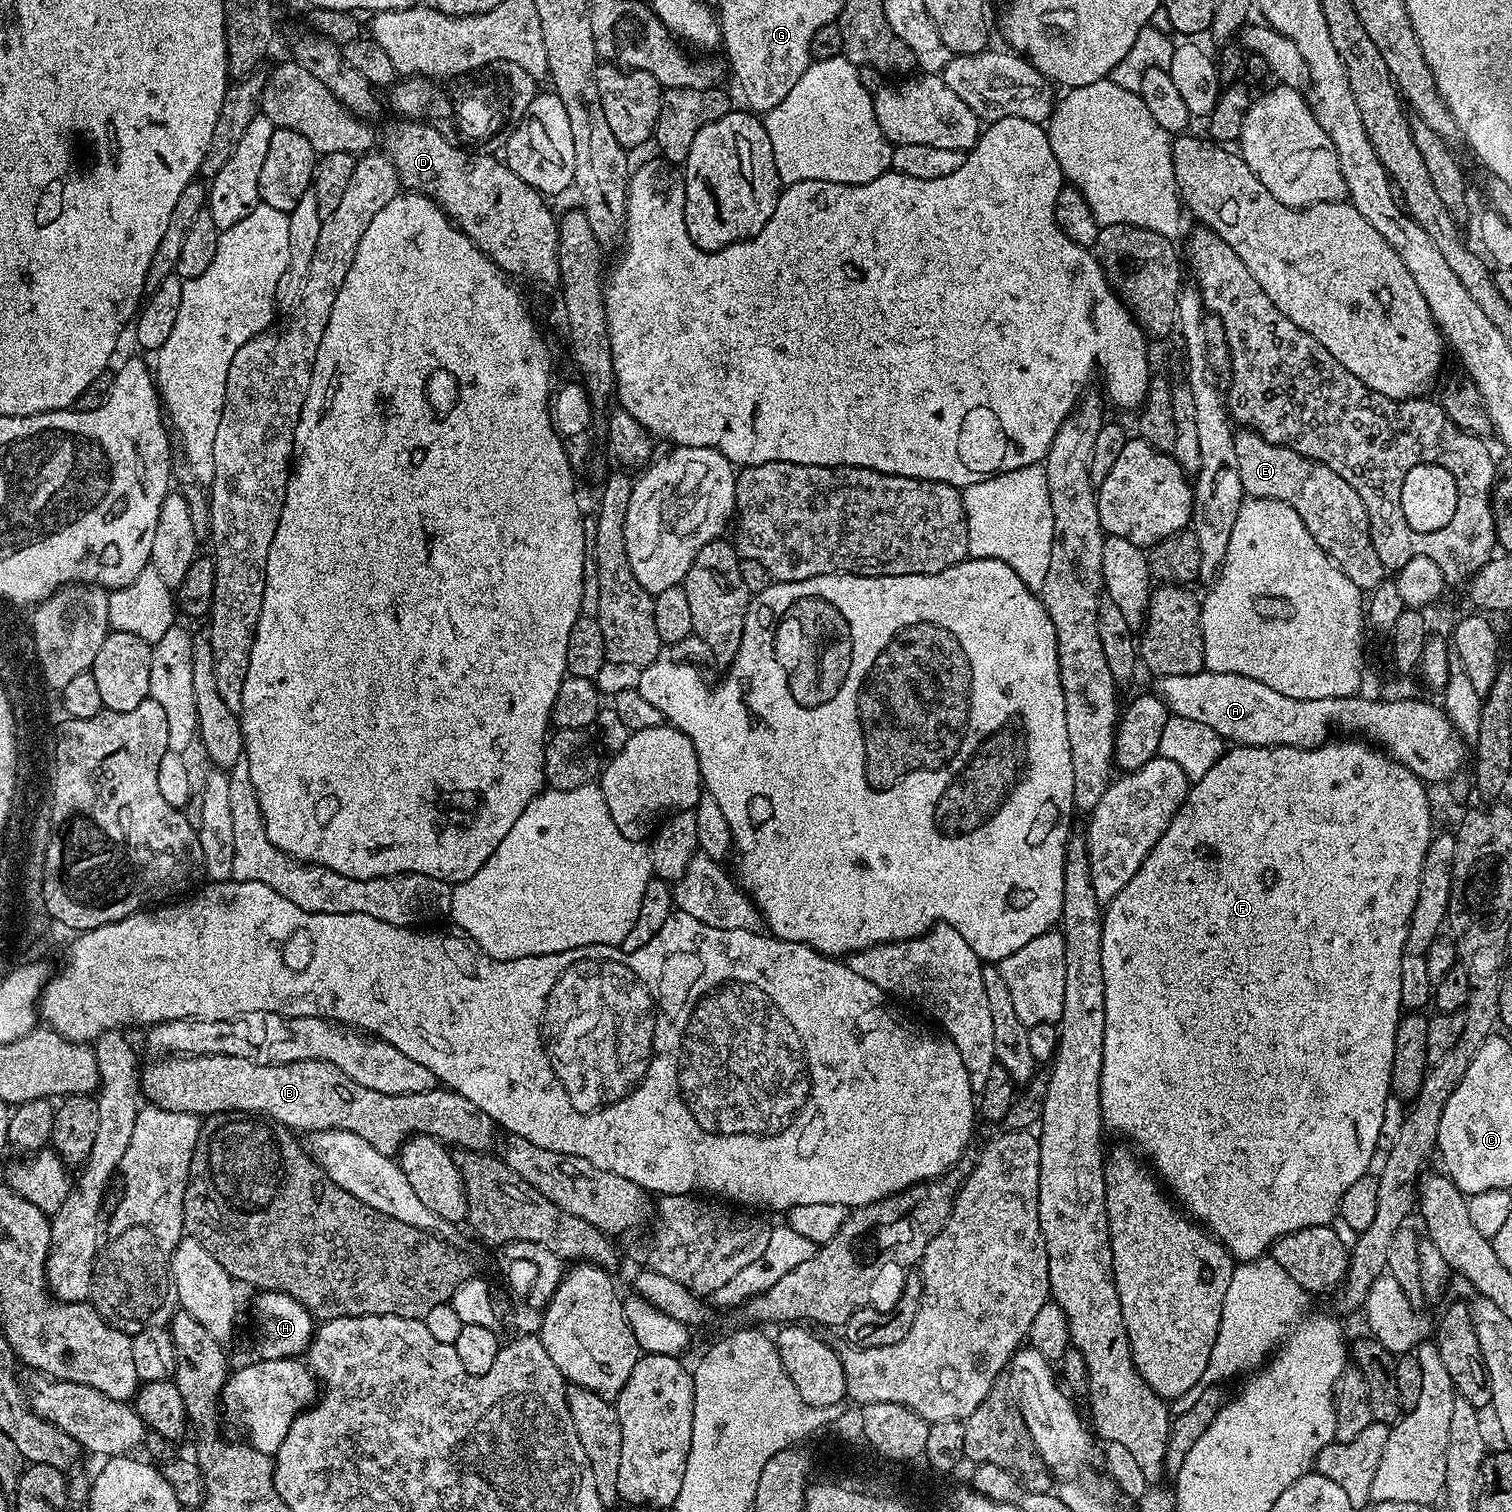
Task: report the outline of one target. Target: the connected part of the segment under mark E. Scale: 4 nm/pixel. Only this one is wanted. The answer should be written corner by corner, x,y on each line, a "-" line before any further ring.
1237,431
1234,454
1238,454
1238,474
1245,493
1249,497
1271,496
1273,500
1284,500
1298,510
1306,530
1310,530
1321,550
1331,556
1354,586
1373,590
1386,578
1384,563
1378,558
1378,550
1374,550
1368,529
1368,511
1350,482
1338,478
1330,466
1306,458
1286,446
1272,444
1257,432

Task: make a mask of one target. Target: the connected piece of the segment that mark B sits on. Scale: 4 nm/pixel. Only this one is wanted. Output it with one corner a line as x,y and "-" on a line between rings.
226,1052
209,1056
164,1054
153,1060
156,1060
153,1064
145,1063
139,1073
143,1099
157,1108
192,1112
201,1118
217,1116
219,1112
255,1114
257,1117
283,1124
297,1133
301,1132
300,1134
321,1132
331,1128
350,1131
370,1142
379,1154
391,1157
399,1153
405,1140
415,1135
432,1136
445,1146
455,1146
466,1152
487,1153
491,1149
488,1147
495,1142
498,1132
498,1126
490,1118
490,1114
479,1112
470,1101
462,1098
457,1092
438,1086
422,1094
378,1094
378,1090
366,1090
366,1086
358,1086
354,1078
346,1078
346,1074
338,1070
338,1066
321,1060
265,1064
250,1056

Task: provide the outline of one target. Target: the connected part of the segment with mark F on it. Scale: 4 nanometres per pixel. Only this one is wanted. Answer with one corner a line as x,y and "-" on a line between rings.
1340,738
1340,739
1344,739
1344,740
1340,740
1340,741
1338,741
1338,742
1337,742
1337,744
1335,744
1335,742
1329,742
1329,743
1326,743
1326,744
1319,744
1319,746
1318,746
1318,747
1317,747
1317,748
1291,748
1291,747
1290,747
1290,746
1278,746
1278,747
1277,747
1277,748
1245,748
1245,747
1243,747
1243,746
1232,746
1232,747
1229,747
1229,748
1228,748
1228,749
1227,749
1227,751
1225,751
1225,753
1224,753
1224,755
1222,755
1222,756
1221,756
1221,757
1220,757
1220,758
1218,758
1218,762
1216,762
1216,763
1215,763
1215,764
1214,764
1214,766
1212,766
1212,767
1210,767
1210,770
1209,770
1209,771
1207,771
1207,773
1206,773
1206,774
1205,774
1205,775
1203,775
1203,777
1202,777
1202,778
1201,778
1201,780
1198,780
1198,781
1195,781
1195,783
1193,783
1193,784
1192,784
1192,785
1191,785
1191,787
1189,787
1189,789
1188,789
1188,796
1187,796
1187,797
1186,797
1186,798
1185,798
1185,800
1184,800
1184,801
1183,801
1183,802
1182,802
1182,804
1181,804
1181,805
1180,805
1180,808
1179,808
1179,810
1177,810
1177,812
1176,812
1176,813
1175,813
1175,814
1174,814
1174,816
1173,816
1173,818
1172,818
1172,820
1171,820
1171,821
1170,821
1170,822
1169,822
1169,825
1168,825
1168,826
1166,826
1166,828
1165,828
1165,832
1164,832
1164,833
1163,833
1163,834
1161,834
1161,837
1160,837
1160,838
1158,838
1158,840
1157,840
1157,844
1156,844
1156,845
1155,845
1155,846
1154,846
1154,847
1153,847
1153,848
1152,848
1152,849
1150,849
1150,850
1149,850
1149,854
1148,854
1148,856
1147,856
1147,857
1146,857
1146,858
1145,858
1145,860
1144,860
1144,861
1143,861
1143,862
1142,862
1142,864
1141,864
1141,868
1140,868
1140,869
1138,869
1138,871
1137,871
1137,873
1136,873
1136,874
1134,874
1134,876
1133,876
1133,877
1132,877
1132,878
1130,878
1130,882
1127,882
1127,884
1126,884
1126,886
1123,886
1123,887
1122,887
1122,890
1120,890
1120,891
1119,891
1119,892
1118,892
1118,894
1117,894
1117,896
1116,896
1116,897
1115,897
1115,898
1113,898
1113,900
1112,900
1112,901
1110,901
1110,902
1108,902
1108,903
1107,903
1107,904
1106,904
1106,907
1105,907
1105,908
1104,908
1104,909
1103,909
1103,912
1102,912
1102,982
1103,982
1103,983
1104,983
1104,997
1105,997
1105,998
1106,998
1106,1030
1105,1030
1105,1031
1104,1031
1104,1033
1103,1033
1103,1034
1102,1034
1102,1078
1101,1078
1101,1079
1100,1079
1100,1110
1101,1110
1101,1112
1102,1112
1102,1118
1103,1118
1103,1119
1104,1119
1104,1127
1105,1127
1105,1129
1107,1129
1107,1131
1108,1131
1108,1132
1109,1132
1109,1133
1111,1133
1111,1132
1117,1132
1117,1134
1118,1134
1118,1135
1120,1135
1120,1136
1129,1136
1129,1138
1130,1138
1130,1139
1132,1139
1132,1140
1133,1140
1133,1142
1132,1142
1132,1141
1131,1141
1131,1143
1132,1143
1132,1144
1133,1144
1133,1145
1135,1145
1135,1147
1136,1147
1136,1148
1137,1148
1137,1149
1139,1149
1139,1151
1140,1151
1140,1152
1141,1152
1141,1153
1143,1153
1143,1155
1144,1155
1144,1156
1145,1156
1145,1157
1147,1157
1147,1159
1148,1159
1148,1160
1149,1160
1149,1161
1150,1161
1150,1164
1151,1164
1151,1160
1150,1160
1150,1159
1152,1159
1152,1164
1153,1164
1153,1165
1152,1165
1152,1164
1151,1164
1151,1167
1152,1167
1152,1168
1153,1168
1153,1169
1154,1169
1154,1172
1155,1172
1155,1175
1156,1175
1156,1176
1157,1176
1157,1177
1159,1177
1159,1179
1160,1179
1160,1180
1161,1180
1161,1181
1162,1181
1162,1184
1163,1184
1163,1187
1164,1187
1164,1188
1165,1188
1165,1189
1167,1189
1167,1191
1168,1191
1168,1192
1169,1192
1169,1193
1171,1193
1171,1195
1172,1195
1172,1196
1173,1196
1173,1197
1174,1197
1174,1200
1175,1200
1175,1203
1176,1203
1176,1204
1177,1204
1177,1205
1179,1205
1179,1207
1180,1207
1180,1208
1181,1208
1181,1209
1183,1209
1183,1211
1184,1211
1184,1212
1185,1212
1185,1213
1187,1213
1187,1215
1188,1215
1188,1216
1189,1216
1189,1217
1191,1217
1191,1219
1193,1219
1193,1220
1195,1220
1195,1221
1197,1221
1197,1222
1199,1222
1199,1223
1200,1223
1200,1224
1201,1224
1201,1225
1203,1225
1203,1227
1204,1227
1204,1228
1205,1228
1205,1229
1207,1229
1207,1231
1209,1231
1209,1232
1211,1232
1211,1233
1212,1233
1212,1235
1213,1235
1213,1236
1215,1236
1215,1237
1216,1237
1216,1239
1217,1239
1217,1240
1219,1240
1219,1241
1220,1241
1220,1243
1221,1243
1221,1244
1223,1244
1223,1245
1224,1245
1224,1249
1226,1249
1226,1251
1227,1251
1227,1252
1228,1252
1228,1253
1229,1253
1229,1254
1231,1254
1231,1256
1232,1256
1232,1259
1233,1259
1233,1261
1236,1261
1236,1262
1243,1262
1243,1261
1245,1261
1245,1260
1259,1260
1259,1259
1260,1259
1260,1257
1261,1257
1261,1256
1263,1256
1263,1255
1265,1255
1265,1253
1267,1253
1267,1252
1268,1252
1268,1251
1269,1251
1269,1249
1271,1249
1271,1247
1272,1247
1272,1245
1273,1245
1273,1244
1275,1244
1275,1242
1276,1242
1276,1240
1277,1240
1277,1239
1278,1239
1278,1238
1282,1238
1282,1237
1283,1237
1283,1236
1285,1236
1285,1235
1286,1235
1286,1234
1290,1234
1290,1233
1291,1233
1291,1232
1293,1232
1293,1231
1294,1231
1294,1230
1302,1230
1302,1229
1303,1229
1303,1228
1309,1228
1309,1227
1310,1227
1310,1226
1322,1226
1322,1225
1323,1225
1323,1224
1326,1224
1326,1225
1331,1225
1331,1224
1332,1224
1332,1223
1333,1223
1333,1221
1335,1221
1335,1220
1336,1220
1336,1219
1337,1219
1337,1216
1338,1216
1338,1209
1339,1209
1339,1207
1340,1207
1340,1199
1341,1199
1341,1198
1342,1198
1342,1194
1346,1194
1346,1190
1350,1190
1350,1186
1354,1186
1354,1182
1358,1182
1358,1178
1362,1178
1362,1177
1363,1177
1363,1176
1365,1176
1365,1175
1366,1175
1366,1173
1367,1173
1367,1172
1368,1172
1368,1171
1369,1171
1369,1169
1371,1169
1371,1168
1368,1168
1368,1167
1370,1167
1370,1166
1371,1166
1371,1164
1372,1164
1372,1155
1374,1155
1374,1154
1375,1154
1375,1152
1376,1152
1376,1147
1378,1147
1378,1146
1379,1146
1379,1144
1380,1144
1380,1131
1382,1131
1382,1130
1383,1130
1383,1128
1384,1128
1384,1111
1386,1111
1386,1110
1387,1110
1387,1108
1388,1108
1388,1100
1389,1100
1389,1101
1390,1101
1390,1093
1391,1093
1391,1091
1392,1091
1392,1067
1393,1067
1393,1066
1394,1066
1394,1034
1395,1034
1395,1033
1396,1033
1396,1031
1397,1031
1397,1030
1398,1030
1398,1022
1399,1022
1399,1021
1400,1021
1400,1018
1401,1018
1401,1015
1402,1015
1402,1009
1401,1009
1401,1007
1400,1007
1400,1003
1401,1003
1401,1002
1402,1002
1402,950
1403,950
1403,949
1404,949
1404,947
1405,947
1405,946
1406,946
1406,934
1407,934
1407,933
1408,933
1408,927
1409,927
1409,926
1410,926
1410,918
1411,918
1411,917
1412,917
1412,911
1413,911
1413,910
1414,910
1414,902
1418,902
1418,882
1419,882
1419,881
1420,881
1420,879
1421,879
1421,878
1422,878
1422,862
1423,862
1423,861
1424,861
1424,859
1425,859
1425,858
1426,858
1426,850
1427,850
1427,849
1428,849
1428,847
1429,847
1429,846
1430,846
1430,842
1431,842
1431,841
1432,841
1432,837
1433,837
1433,835
1434,835
1434,827
1433,827
1433,828
1432,828
1432,804
1431,804
1431,802
1430,802
1430,801
1428,801
1428,791
1430,791
1430,788
1429,788
1429,785
1428,785
1428,784
1427,784
1427,783
1425,783
1425,781
1423,781
1423,780
1421,780
1421,779
1420,779
1420,777
1418,777
1418,776
1415,776
1415,775
1414,775
1414,773
1413,773
1413,772
1411,772
1411,770
1410,770
1410,769
1409,769
1409,768
1407,768
1407,767
1406,767
1406,766
1402,766
1402,765
1401,765
1401,764
1399,764
1399,763
1398,763
1398,762
1397,762
1397,761
1396,761
1396,760
1393,760
1393,759
1392,759
1392,757
1391,757
1391,756
1389,756
1389,755
1387,755
1387,754
1385,754
1385,753
1384,753
1384,752
1383,752
1383,751
1380,751
1380,750
1377,750
1377,749
1376,749
1376,748
1375,748
1375,747
1373,747
1373,745
1372,745
1372,744
1371,744
1371,743
1368,743
1368,742
1361,742
1361,741
1360,741
1360,740
1359,740
1359,739
1356,739
1356,738

